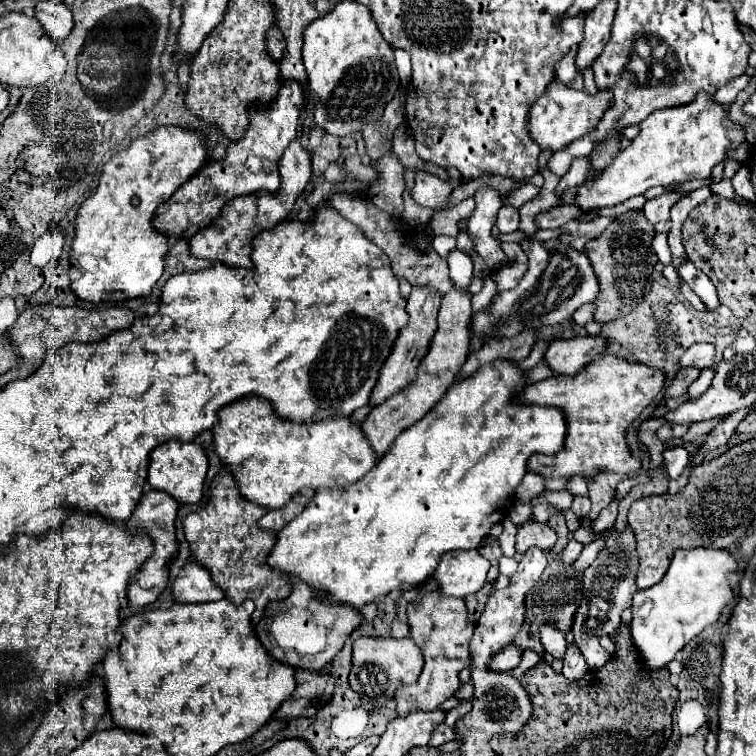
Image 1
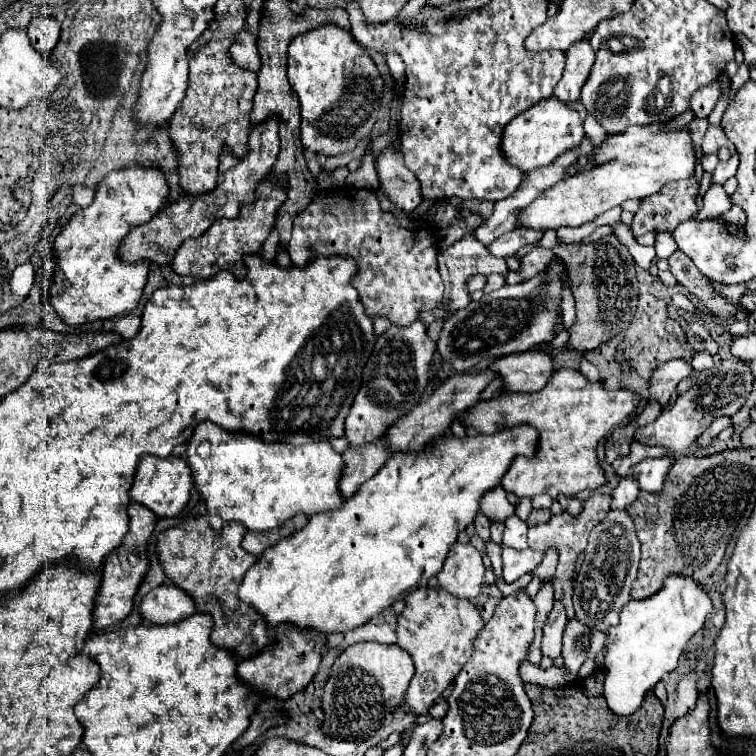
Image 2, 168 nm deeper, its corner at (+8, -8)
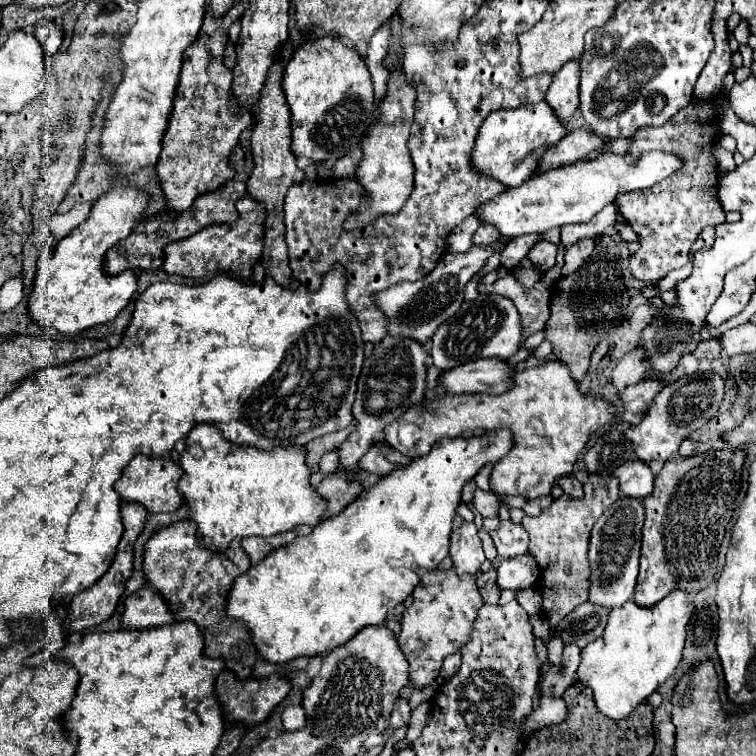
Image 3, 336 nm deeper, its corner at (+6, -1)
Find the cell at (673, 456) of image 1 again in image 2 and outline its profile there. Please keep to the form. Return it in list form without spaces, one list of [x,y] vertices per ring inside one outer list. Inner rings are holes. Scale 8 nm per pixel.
[[[659,457],[659,459],[645,459],[637,465],[633,465],[633,477],[637,479],[641,491],[649,491],[649,493],[657,493],[661,491],[663,483],[665,483],[665,475],[671,467],[671,459],[669,457]]]

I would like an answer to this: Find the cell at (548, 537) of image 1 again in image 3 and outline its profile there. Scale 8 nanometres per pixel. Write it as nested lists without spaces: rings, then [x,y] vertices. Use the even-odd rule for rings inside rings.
[[[531,554],[505,558],[497,566],[497,586],[505,588],[529,588],[539,578],[539,566]]]

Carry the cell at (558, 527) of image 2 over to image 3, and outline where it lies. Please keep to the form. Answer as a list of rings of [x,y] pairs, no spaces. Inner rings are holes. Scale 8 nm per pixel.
[[[611,472],[591,476],[583,484],[583,500],[571,500],[567,494],[563,494],[559,500],[555,500],[549,510],[545,510],[541,516],[531,518],[525,516],[521,520],[523,528],[529,532],[529,552],[535,556],[541,578],[537,582],[537,590],[543,596],[543,616],[549,620],[549,624],[557,624],[563,616],[575,610],[575,606],[587,602],[587,590],[589,590],[589,564],[587,564],[587,544],[589,544],[589,532],[593,524],[599,520],[599,516],[619,498],[619,480]]]

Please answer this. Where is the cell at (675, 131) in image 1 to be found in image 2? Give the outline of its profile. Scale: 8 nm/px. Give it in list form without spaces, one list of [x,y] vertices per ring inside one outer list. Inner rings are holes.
[[[633,125],[623,133],[610,135],[601,147],[593,147],[589,159],[597,167],[567,177],[561,183],[555,183],[553,187],[543,191],[531,205],[519,211],[519,225],[537,231],[581,227],[627,199],[643,199],[647,195],[653,195],[665,183],[689,179],[689,175],[693,175],[695,171],[695,149],[689,131],[667,131],[661,125]]]

